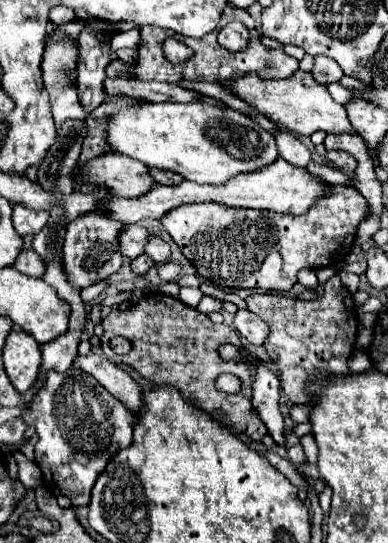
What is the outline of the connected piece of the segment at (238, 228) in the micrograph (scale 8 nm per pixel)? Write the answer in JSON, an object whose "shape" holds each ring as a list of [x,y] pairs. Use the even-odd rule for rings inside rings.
{"shape":[[[330,184],[328,192],[310,206],[310,210],[302,216],[266,212],[266,210],[250,210],[250,208],[228,208],[222,204],[190,204],[170,210],[170,214],[162,216],[160,222],[164,230],[172,236],[172,240],[180,246],[182,254],[190,260],[196,272],[214,282],[220,288],[260,288],[270,292],[288,292],[296,284],[296,274],[302,268],[324,268],[344,260],[354,244],[358,224],[366,218],[368,206],[366,198],[352,186]]]}

